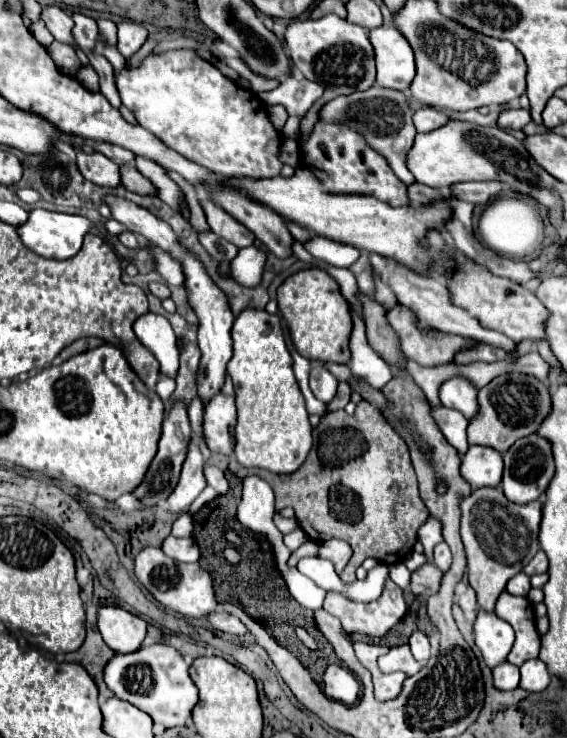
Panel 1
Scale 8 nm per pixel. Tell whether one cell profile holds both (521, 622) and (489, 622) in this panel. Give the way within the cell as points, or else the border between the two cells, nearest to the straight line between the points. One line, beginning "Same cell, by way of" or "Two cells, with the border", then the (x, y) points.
Two cells, with the border (496, 610), (497, 615), (501, 619), (507, 620), (507, 623), (511, 624), (511, 627), (514, 629), (513, 648), (507, 660)

